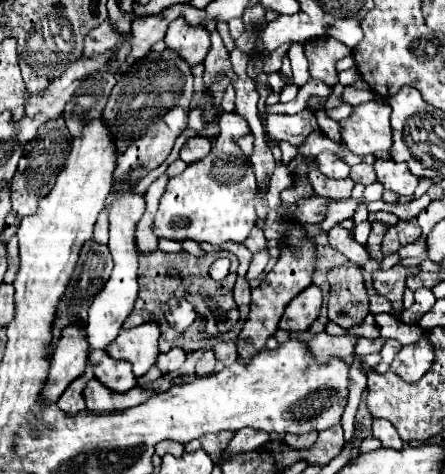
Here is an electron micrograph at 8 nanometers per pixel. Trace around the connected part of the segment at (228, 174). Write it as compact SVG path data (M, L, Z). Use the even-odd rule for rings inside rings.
M224 113L220 119L222 135L214 141L214 147L206 159L200 159L186 167L180 175L172 177L160 199L158 213L154 217L156 237L166 239L194 239L222 245L224 241L244 243L248 233L256 225L256 179L250 159L238 147L238 139L250 133L248 121L238 113Z

